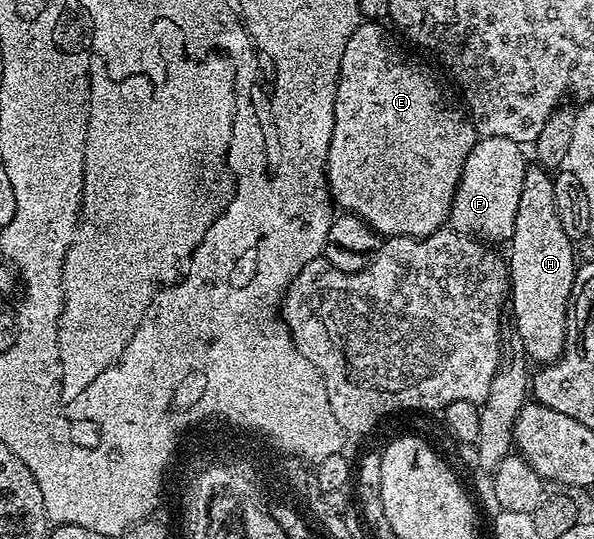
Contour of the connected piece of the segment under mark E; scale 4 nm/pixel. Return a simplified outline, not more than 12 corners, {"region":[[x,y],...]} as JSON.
{"region":[[379,22],[345,42],[327,184],[380,237],[448,223],[477,133]]}

